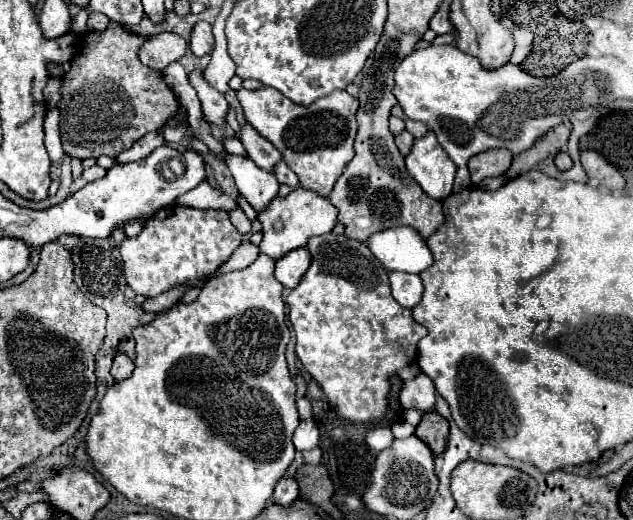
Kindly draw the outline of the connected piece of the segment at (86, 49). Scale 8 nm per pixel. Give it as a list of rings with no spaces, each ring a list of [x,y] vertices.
[[[108,23],[104,33],[86,32],[78,41],[78,55],[62,79],[60,131],[62,145],[70,157],[116,157],[146,133],[160,131],[176,115],[180,103],[164,83],[162,73],[138,61],[142,35]]]

